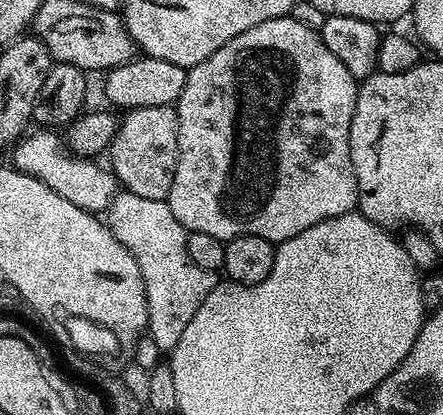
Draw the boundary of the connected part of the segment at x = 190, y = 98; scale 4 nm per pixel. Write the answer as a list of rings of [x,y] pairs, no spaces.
[[[295,16],[265,20],[217,48],[213,56],[187,70],[187,83],[177,103],[179,151],[173,184],[169,188],[169,196],[165,199],[173,216],[177,216],[177,220],[188,232],[206,232],[209,236],[217,236],[224,240],[248,234],[261,236],[278,244],[305,232],[305,228],[313,228],[313,224],[321,224],[330,218],[352,213],[357,206],[357,191],[355,170],[351,167],[349,128],[353,120],[356,93],[357,79],[351,75],[349,68],[345,68],[345,64],[341,64],[341,60],[337,60],[337,56],[333,56],[333,52],[329,52],[329,48],[325,48],[322,33],[316,27],[314,30],[313,27],[298,22]]]

